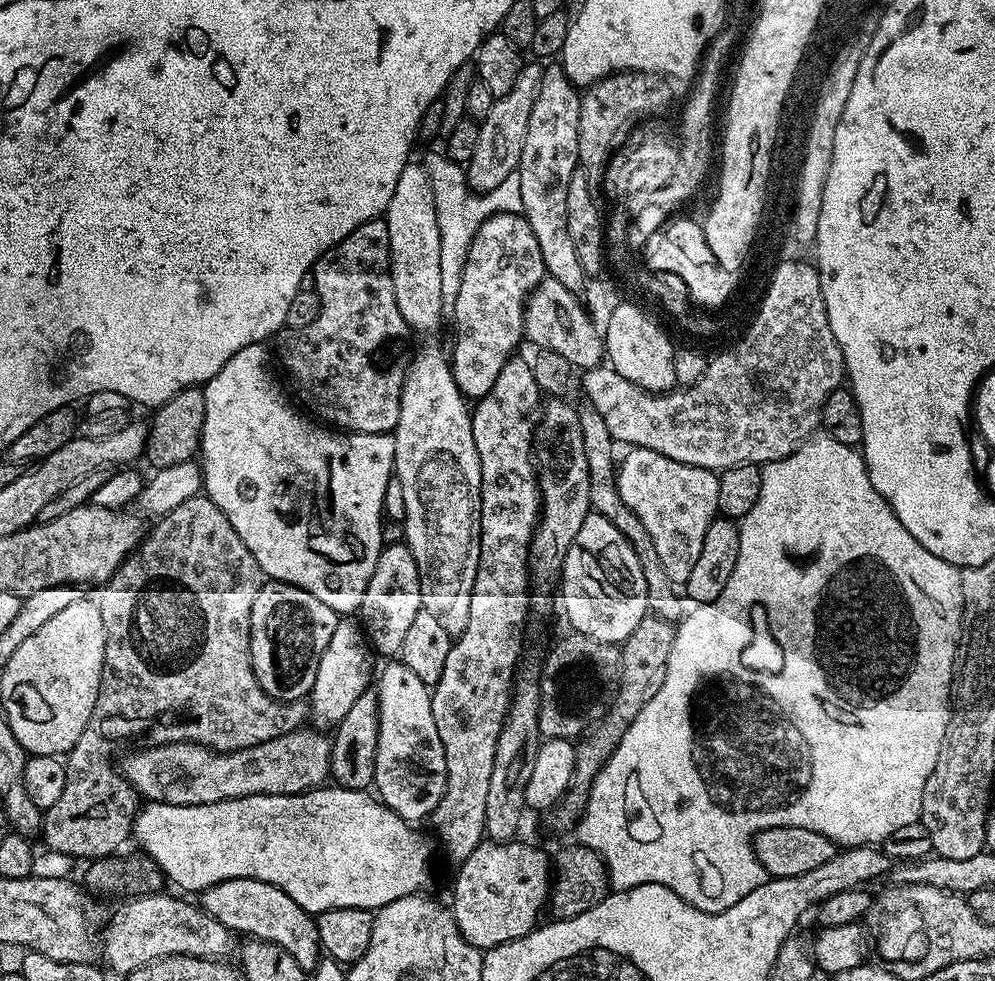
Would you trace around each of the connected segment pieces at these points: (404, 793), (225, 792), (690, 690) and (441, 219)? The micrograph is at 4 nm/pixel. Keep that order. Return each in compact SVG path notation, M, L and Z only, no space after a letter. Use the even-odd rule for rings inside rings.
M388 662L384 669L379 669L378 683L374 691L378 698L380 711L380 733L378 734L378 758L376 759L376 783L374 792L384 805L394 814L398 814L409 822L420 822L423 818L431 817L435 812L438 802L444 797L446 790L446 754L437 751L436 772L424 772L424 744L439 745L438 726L434 726L434 710L432 709L432 693L429 685L416 677L407 666L399 662Z
M304 726L237 752L214 752L200 744L153 744L129 752L118 768L145 801L198 806L252 794L289 796L321 787L330 776L332 742L323 731Z
M826 434L813 435L786 458L763 465L762 490L758 490L758 502L754 502L754 506L750 506L750 514L743 516L739 525L738 562L734 565L734 574L730 574L730 582L726 582L726 590L722 590L722 594L718 594L718 598L714 598L714 602L695 605L691 609L692 616L690 612L675 625L676 637L674 646L670 650L670 662L666 666L666 678L662 682L662 690L658 690L658 694L654 694L654 698L650 698L650 702L646 702L642 714L638 714L638 718L634 718L630 730L626 730L626 734L622 738L622 742L618 742L614 754L602 766L598 778L594 778L594 786L588 795L586 810L581 814L580 821L577 822L574 829L574 836L578 843L594 850L603 858L604 864L608 868L608 883L613 889L637 888L643 884L666 886L670 890L674 890L674 894L678 894L683 900L690 902L690 906L703 912L725 912L727 908L734 906L734 902L742 902L742 898L746 898L746 894L750 894L750 890L758 890L758 886L762 886L770 879L768 871L764 869L762 862L758 862L756 851L752 848L753 840L762 830L774 826L802 826L802 830L814 830L818 834L826 834L826 838L830 838L837 846L863 848L883 845L884 840L890 838L890 834L894 834L894 830L919 821L922 810L922 790L926 790L926 778L930 778L930 774L938 762L938 754L942 750L942 742L946 738L946 726L950 722L952 713L950 707L952 667L956 657L956 647L960 644L960 623L964 617L961 569L930 554L930 550L926 550L926 546L922 546L922 542L913 538L910 530L906 530L906 526L902 526L902 522L894 514L894 510L888 505L886 498L882 498L882 494L878 494L878 490L874 490L863 455L856 448L846 446ZM748 616L758 616L760 620L752 620L752 624L758 624L758 626L748 626Z
M443 151L430 153L428 157L423 157L422 163L434 186L434 210L438 214L438 234L442 246L442 274L445 278L459 278L466 266L470 242L474 242L474 234L478 234L482 224L498 212L523 213L520 174L519 171L512 172L510 178L498 182L494 190L476 192L468 184L467 171L448 159Z

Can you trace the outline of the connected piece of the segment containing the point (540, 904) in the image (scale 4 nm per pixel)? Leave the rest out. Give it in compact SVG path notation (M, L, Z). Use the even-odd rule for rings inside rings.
M519 839L509 840L506 844L482 842L458 865L456 881L452 884L452 901L450 907L452 917L458 922L458 930L470 946L487 950L497 948L506 942L514 942L526 934L530 934L537 927L541 919L540 911L545 911L548 904L548 894L554 884L554 868L550 863L550 856L532 844L520 844Z

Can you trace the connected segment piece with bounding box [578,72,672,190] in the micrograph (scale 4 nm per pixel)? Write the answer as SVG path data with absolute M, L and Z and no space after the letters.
M614 72L583 89L578 114L578 158L591 189L603 185L609 160L625 146L633 128L645 119L643 116L667 110L672 92L660 80L659 75L646 72Z

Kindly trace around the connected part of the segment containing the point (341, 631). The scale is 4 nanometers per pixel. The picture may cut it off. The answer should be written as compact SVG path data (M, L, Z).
M356 618L337 619L334 634L330 634L330 642L326 642L322 662L318 662L318 674L310 693L310 720L317 729L335 729L342 722L342 718L346 718L354 701L363 692L369 691L374 680L372 658L374 659L374 651L365 636L361 621Z

